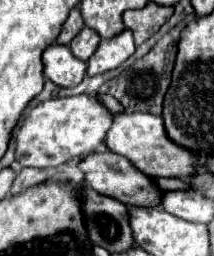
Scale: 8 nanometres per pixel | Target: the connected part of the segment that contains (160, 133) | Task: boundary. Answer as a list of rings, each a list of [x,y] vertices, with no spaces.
[[[120,112],[120,114],[114,114],[112,116],[112,128],[108,130],[104,144],[114,154],[120,154],[120,156],[128,158],[146,176],[168,176],[168,178],[188,180],[196,172],[194,162],[198,160],[198,156],[194,152],[182,148],[182,146],[176,146],[166,136],[166,130],[162,128],[162,118],[152,116],[148,112],[132,112],[132,114],[130,112]]]

